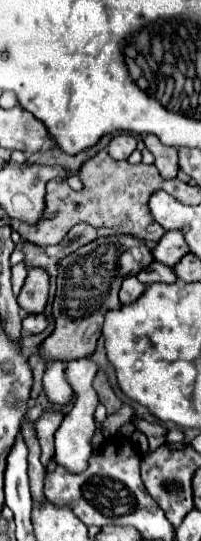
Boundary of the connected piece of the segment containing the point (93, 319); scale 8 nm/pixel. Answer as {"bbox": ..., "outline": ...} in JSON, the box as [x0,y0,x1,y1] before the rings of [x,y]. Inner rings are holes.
{"bbox":[39,234,153,362],"outline":[[[123,234],[97,238],[95,242],[89,242],[83,248],[75,250],[73,254],[65,256],[59,262],[57,292],[51,308],[55,318],[55,330],[39,344],[39,356],[45,362],[55,360],[71,362],[93,354],[97,338],[101,336],[105,312],[109,308],[113,310],[121,306],[117,298],[121,282],[127,276],[135,276],[137,272],[147,268],[147,264],[151,262],[153,262],[151,250],[143,246],[143,242]]]}

